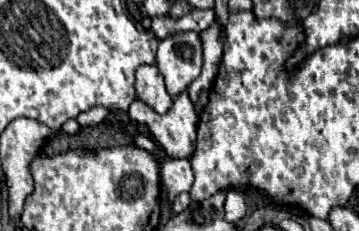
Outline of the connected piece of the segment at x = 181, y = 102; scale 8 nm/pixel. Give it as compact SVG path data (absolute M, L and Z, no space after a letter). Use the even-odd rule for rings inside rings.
M180 94L166 114L156 114L150 106L134 100L128 108L132 120L150 128L154 140L164 148L168 158L190 158L196 144L198 116L188 94Z

